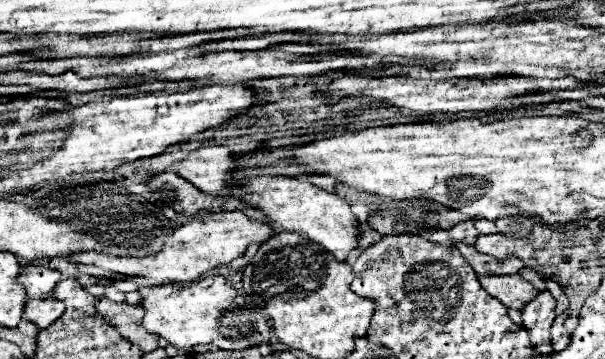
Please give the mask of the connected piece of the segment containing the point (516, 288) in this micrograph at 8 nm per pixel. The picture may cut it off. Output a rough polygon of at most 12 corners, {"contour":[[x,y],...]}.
{"contour":[[479,276],[507,308],[521,310],[537,290],[515,276]]}

